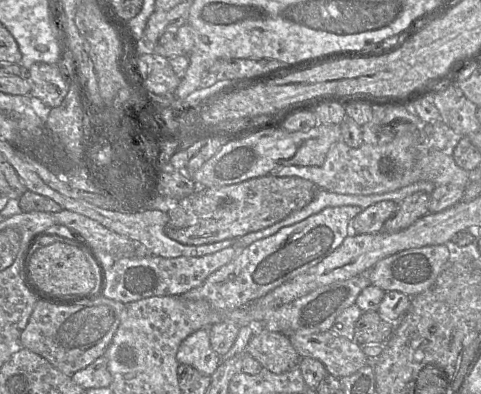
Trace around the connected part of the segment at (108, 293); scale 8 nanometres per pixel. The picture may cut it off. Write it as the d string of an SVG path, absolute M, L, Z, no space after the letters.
M233 246L200 257L144 258L109 257L111 265L106 274L103 296L124 304L155 296L180 296L204 283L209 275L231 262L239 254Z

